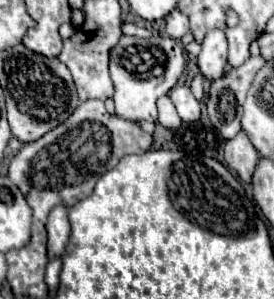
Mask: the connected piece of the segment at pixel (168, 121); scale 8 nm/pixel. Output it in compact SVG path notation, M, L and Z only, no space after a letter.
M167 95L157 99L157 111L159 111L159 123L163 127L167 127L167 129L179 129L181 117L177 115L177 109L173 107L173 103L171 103L171 99Z

